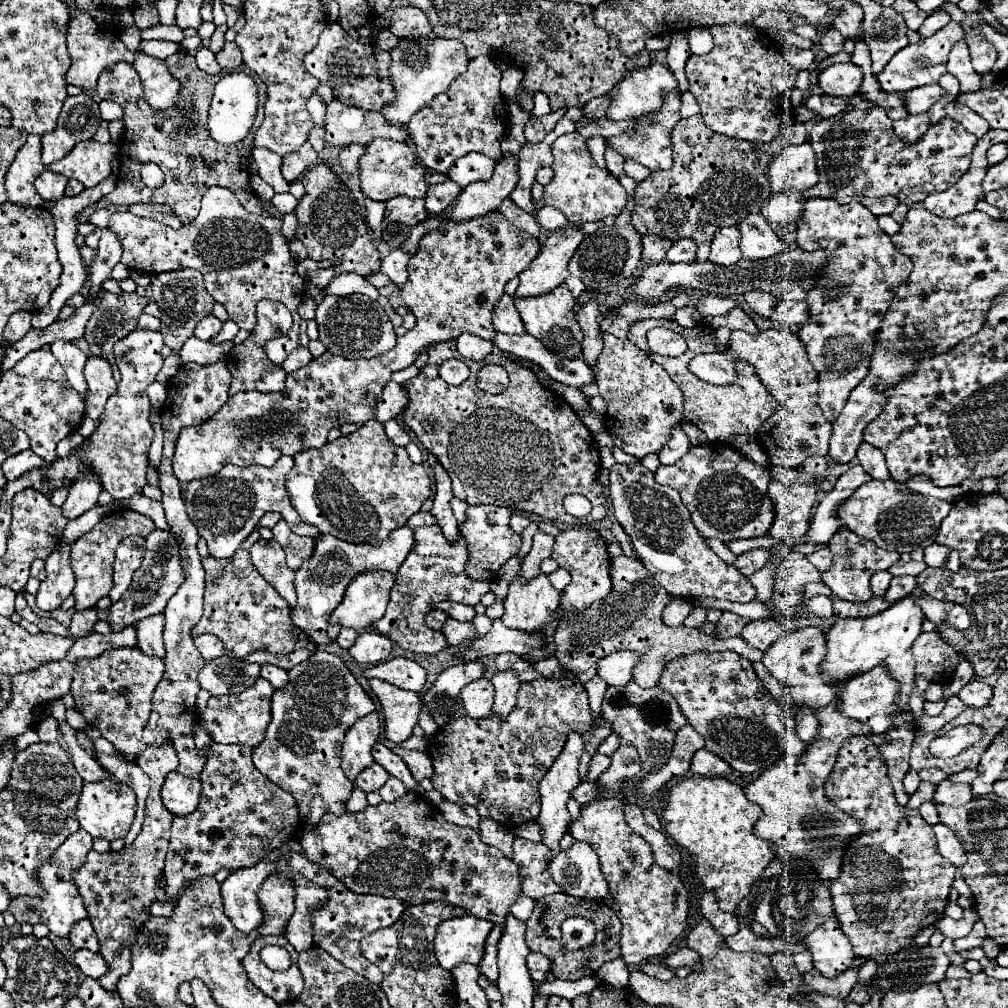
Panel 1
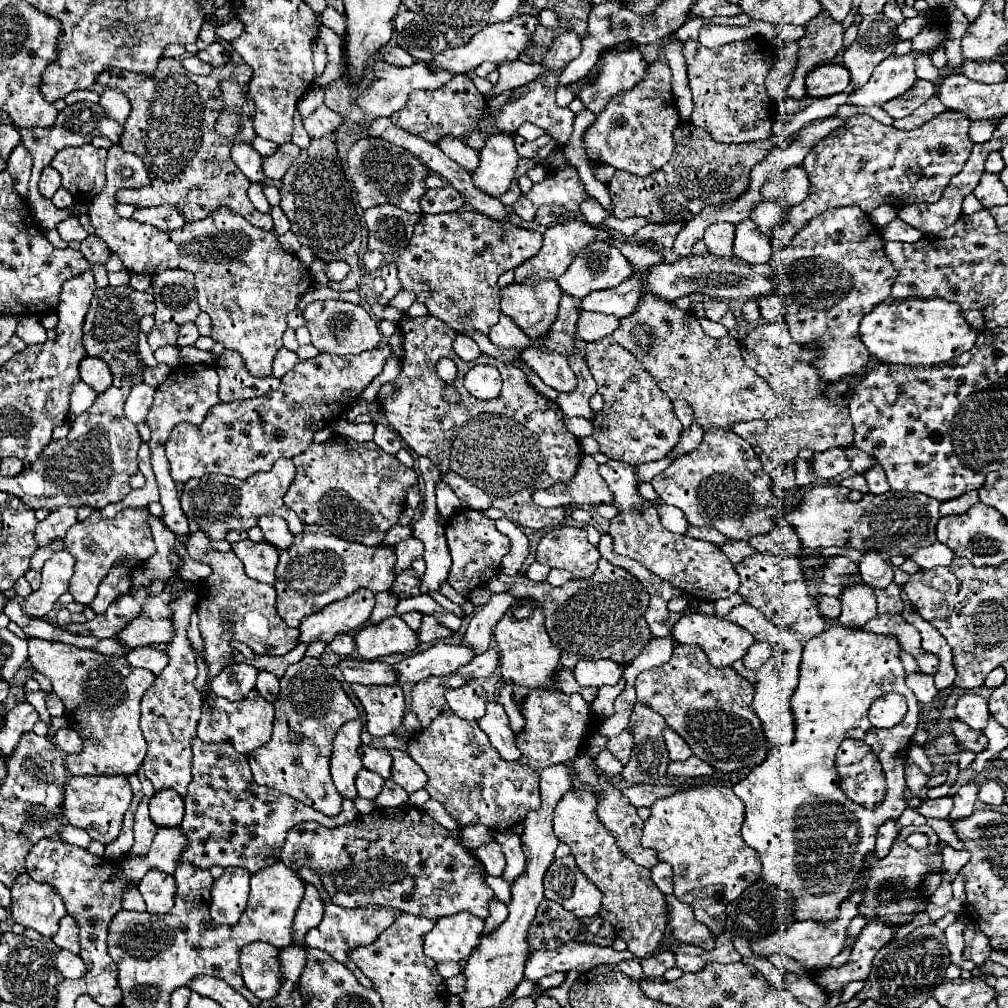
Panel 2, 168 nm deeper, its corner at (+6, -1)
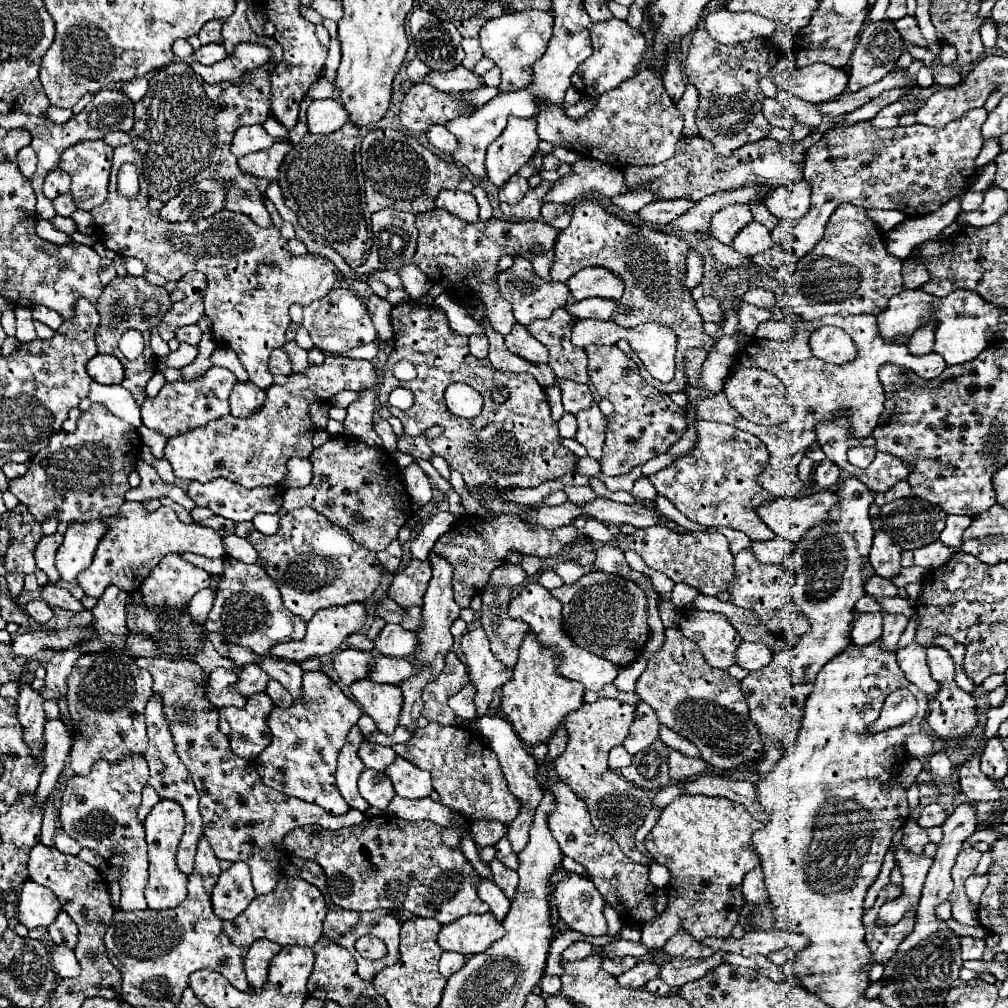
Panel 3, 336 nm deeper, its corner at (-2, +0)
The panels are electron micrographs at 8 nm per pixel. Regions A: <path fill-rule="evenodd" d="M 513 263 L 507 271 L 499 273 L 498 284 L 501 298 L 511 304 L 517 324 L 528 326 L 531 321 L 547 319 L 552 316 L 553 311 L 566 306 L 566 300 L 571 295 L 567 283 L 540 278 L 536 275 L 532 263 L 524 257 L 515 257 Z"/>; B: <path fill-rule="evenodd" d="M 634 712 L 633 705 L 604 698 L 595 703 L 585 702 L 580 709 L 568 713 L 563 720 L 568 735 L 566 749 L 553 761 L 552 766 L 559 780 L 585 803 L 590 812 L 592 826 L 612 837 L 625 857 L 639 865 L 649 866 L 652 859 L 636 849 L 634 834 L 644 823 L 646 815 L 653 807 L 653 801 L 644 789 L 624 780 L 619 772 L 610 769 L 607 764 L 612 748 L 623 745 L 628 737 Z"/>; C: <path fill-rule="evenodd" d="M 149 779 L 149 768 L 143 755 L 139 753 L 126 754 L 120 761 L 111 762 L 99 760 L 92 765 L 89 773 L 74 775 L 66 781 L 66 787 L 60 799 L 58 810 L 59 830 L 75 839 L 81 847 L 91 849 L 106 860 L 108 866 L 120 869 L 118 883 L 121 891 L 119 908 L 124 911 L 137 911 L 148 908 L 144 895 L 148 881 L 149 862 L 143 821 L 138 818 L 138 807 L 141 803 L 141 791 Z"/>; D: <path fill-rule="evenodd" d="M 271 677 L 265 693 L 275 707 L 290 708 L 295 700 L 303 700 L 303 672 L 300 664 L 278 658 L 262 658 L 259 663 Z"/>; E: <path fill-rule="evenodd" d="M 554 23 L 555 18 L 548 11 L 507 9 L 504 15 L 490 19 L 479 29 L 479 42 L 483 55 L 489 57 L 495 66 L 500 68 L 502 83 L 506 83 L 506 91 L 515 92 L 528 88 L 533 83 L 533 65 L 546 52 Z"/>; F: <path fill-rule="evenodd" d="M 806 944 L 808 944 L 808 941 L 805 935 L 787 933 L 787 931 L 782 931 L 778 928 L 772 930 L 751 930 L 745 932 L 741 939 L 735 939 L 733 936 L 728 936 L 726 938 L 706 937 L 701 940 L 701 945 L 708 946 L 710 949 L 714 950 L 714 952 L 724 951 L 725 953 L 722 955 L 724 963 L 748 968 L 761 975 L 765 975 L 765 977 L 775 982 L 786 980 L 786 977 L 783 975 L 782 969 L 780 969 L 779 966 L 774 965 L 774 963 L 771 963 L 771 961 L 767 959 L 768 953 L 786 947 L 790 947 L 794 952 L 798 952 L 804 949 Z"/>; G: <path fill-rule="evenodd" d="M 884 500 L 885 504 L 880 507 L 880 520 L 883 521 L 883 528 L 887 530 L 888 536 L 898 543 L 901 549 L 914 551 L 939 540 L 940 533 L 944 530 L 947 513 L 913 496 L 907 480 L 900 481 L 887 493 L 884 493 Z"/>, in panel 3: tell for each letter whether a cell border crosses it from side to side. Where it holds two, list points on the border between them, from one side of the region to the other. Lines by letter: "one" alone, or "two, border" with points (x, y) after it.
A: one
B: one
C: one
D: two, border (271, 679), (276, 680), (294, 700)
E: one
F: two, border (725, 952), (745, 955), (758, 953), (766, 956)
G: two, border (913, 496), (899, 499), (885, 503)

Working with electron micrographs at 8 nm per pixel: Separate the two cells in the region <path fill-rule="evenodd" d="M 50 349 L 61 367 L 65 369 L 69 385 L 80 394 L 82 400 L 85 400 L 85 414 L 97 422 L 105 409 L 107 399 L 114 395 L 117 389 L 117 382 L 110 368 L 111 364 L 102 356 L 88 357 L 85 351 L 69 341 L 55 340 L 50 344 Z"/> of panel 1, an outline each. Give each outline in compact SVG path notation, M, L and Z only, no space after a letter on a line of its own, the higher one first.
M64 340L53 341L50 349L61 367L65 369L69 385L80 394L82 400L87 399L89 389L84 375L84 367L88 355L72 342Z
M102 356L88 357L84 367L88 395L85 399L85 414L95 422L103 413L107 399L116 393L117 382L114 380L111 364Z

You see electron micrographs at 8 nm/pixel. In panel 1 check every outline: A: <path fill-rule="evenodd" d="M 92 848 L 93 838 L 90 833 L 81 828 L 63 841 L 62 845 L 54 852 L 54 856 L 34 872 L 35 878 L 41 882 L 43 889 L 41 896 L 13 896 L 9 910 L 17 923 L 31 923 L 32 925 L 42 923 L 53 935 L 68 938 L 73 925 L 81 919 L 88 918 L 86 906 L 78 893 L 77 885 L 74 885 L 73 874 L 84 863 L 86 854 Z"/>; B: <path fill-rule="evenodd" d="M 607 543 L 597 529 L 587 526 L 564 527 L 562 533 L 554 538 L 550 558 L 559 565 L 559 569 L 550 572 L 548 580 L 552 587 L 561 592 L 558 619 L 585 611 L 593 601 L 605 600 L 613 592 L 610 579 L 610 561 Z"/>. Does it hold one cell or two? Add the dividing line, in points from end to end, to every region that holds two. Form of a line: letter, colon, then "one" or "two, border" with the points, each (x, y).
A: one
B: two, border (559, 568), (563, 568), (570, 575), (570, 581), (562, 593)

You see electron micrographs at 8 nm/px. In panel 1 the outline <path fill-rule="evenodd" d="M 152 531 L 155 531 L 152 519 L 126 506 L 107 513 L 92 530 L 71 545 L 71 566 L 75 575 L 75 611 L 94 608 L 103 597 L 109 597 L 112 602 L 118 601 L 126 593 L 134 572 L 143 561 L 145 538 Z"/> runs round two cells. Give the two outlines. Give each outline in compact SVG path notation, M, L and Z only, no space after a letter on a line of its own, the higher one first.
M126 506L121 510L107 513L92 530L79 537L71 545L71 566L75 575L75 587L73 589L74 597L76 597L76 603L73 606L75 611L94 608L100 599L110 594L113 586L113 566L118 544L128 536L146 538L152 531L155 531L152 519Z
M128 536L118 544L113 566L113 586L107 597L118 601L130 588L132 576L139 569L145 554L145 538Z

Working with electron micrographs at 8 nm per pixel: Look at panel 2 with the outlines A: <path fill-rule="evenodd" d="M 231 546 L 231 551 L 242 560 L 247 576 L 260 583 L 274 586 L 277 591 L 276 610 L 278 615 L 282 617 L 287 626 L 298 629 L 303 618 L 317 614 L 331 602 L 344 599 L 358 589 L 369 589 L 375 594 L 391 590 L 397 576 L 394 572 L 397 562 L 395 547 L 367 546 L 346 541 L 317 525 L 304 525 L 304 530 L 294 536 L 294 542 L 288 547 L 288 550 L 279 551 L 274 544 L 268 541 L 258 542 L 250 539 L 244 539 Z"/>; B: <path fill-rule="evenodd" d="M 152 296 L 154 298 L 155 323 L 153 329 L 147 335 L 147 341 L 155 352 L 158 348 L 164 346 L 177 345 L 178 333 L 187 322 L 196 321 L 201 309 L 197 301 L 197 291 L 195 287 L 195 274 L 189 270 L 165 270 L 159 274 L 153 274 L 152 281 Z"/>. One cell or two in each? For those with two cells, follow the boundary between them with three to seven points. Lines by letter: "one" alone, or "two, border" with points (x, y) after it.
A: two, border (279, 551), (274, 573), (274, 586)
B: one

